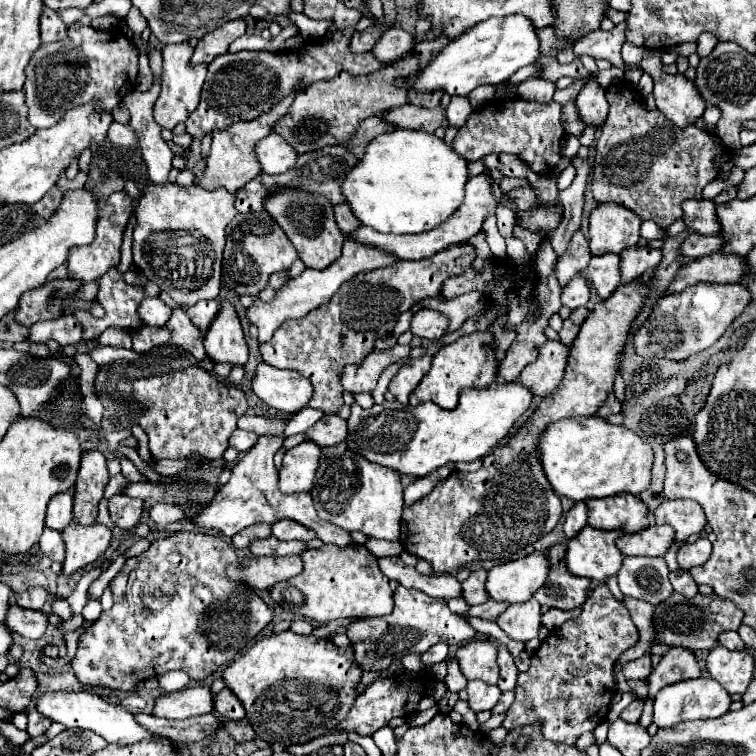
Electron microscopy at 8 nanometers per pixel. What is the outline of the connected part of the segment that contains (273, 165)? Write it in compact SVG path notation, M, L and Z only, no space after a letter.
M268 134L256 144L256 160L264 174L280 174L294 166L296 152L278 134Z

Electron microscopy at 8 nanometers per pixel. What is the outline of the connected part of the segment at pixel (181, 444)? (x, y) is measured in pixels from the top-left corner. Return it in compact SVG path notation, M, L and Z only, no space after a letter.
M194 366L174 374L118 382L118 390L144 400L146 410L138 416L138 424L148 434L152 458L184 458L192 452L204 458L222 458L236 420L246 412L242 390L222 384L210 372Z

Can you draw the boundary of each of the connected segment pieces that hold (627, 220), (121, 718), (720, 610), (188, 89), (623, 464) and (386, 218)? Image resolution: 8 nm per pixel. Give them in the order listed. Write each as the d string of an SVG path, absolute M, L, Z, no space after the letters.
M606 202L592 210L588 226L588 242L592 254L614 252L634 246L640 238L640 218L634 212L628 212L624 206Z
M80 690L80 692L48 692L38 698L36 708L48 716L54 722L60 722L68 728L84 728L100 734L106 742L114 742L120 746L128 746L132 742L140 742L144 738L160 738L146 728L142 728L134 716L134 712L126 710L124 706L110 704L102 696L98 696L92 690Z
M672 594L666 602L658 604L654 610L654 630L656 638L654 644L668 644L668 646L684 646L692 652L696 650L710 650L716 646L718 636L724 630L738 630L742 624L744 612L736 608L730 600L724 600L716 594L702 596L696 594L696 598L684 598L680 594Z
M170 44L162 48L162 56L164 56L164 70L162 70L162 92L154 104L154 120L166 128L172 130L176 124L184 122L198 106L200 102L200 90L206 78L206 64L198 64L198 66L190 66L190 56L192 56L194 48L184 44Z
M598 416L570 418L550 424L544 436L540 436L538 448L552 488L556 494L570 498L572 502L606 498L622 492L638 496L652 480L652 446L626 426L608 424Z
M394 130L388 134L380 134L372 142L368 142L364 156L348 172L340 188L346 196L346 204L360 220L360 224L386 234L418 234L436 228L460 206L464 198L464 184L468 182L466 166L468 162L434 134L418 130Z

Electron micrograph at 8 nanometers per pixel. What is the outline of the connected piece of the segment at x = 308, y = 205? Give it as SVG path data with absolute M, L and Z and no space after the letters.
M290 188L268 200L264 208L272 214L272 218L280 224L288 240L294 244L298 258L306 264L306 268L322 270L328 268L334 260L338 260L344 244L344 234L338 230L332 214L332 204L324 196Z

